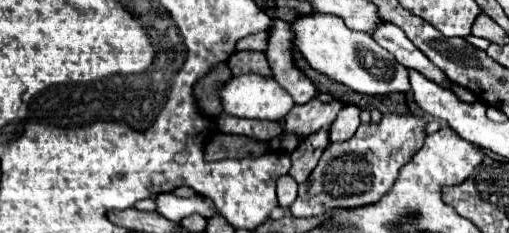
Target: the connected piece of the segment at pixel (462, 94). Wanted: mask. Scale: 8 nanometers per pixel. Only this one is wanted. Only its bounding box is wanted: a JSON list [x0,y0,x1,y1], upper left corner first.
[449,82,477,102]

